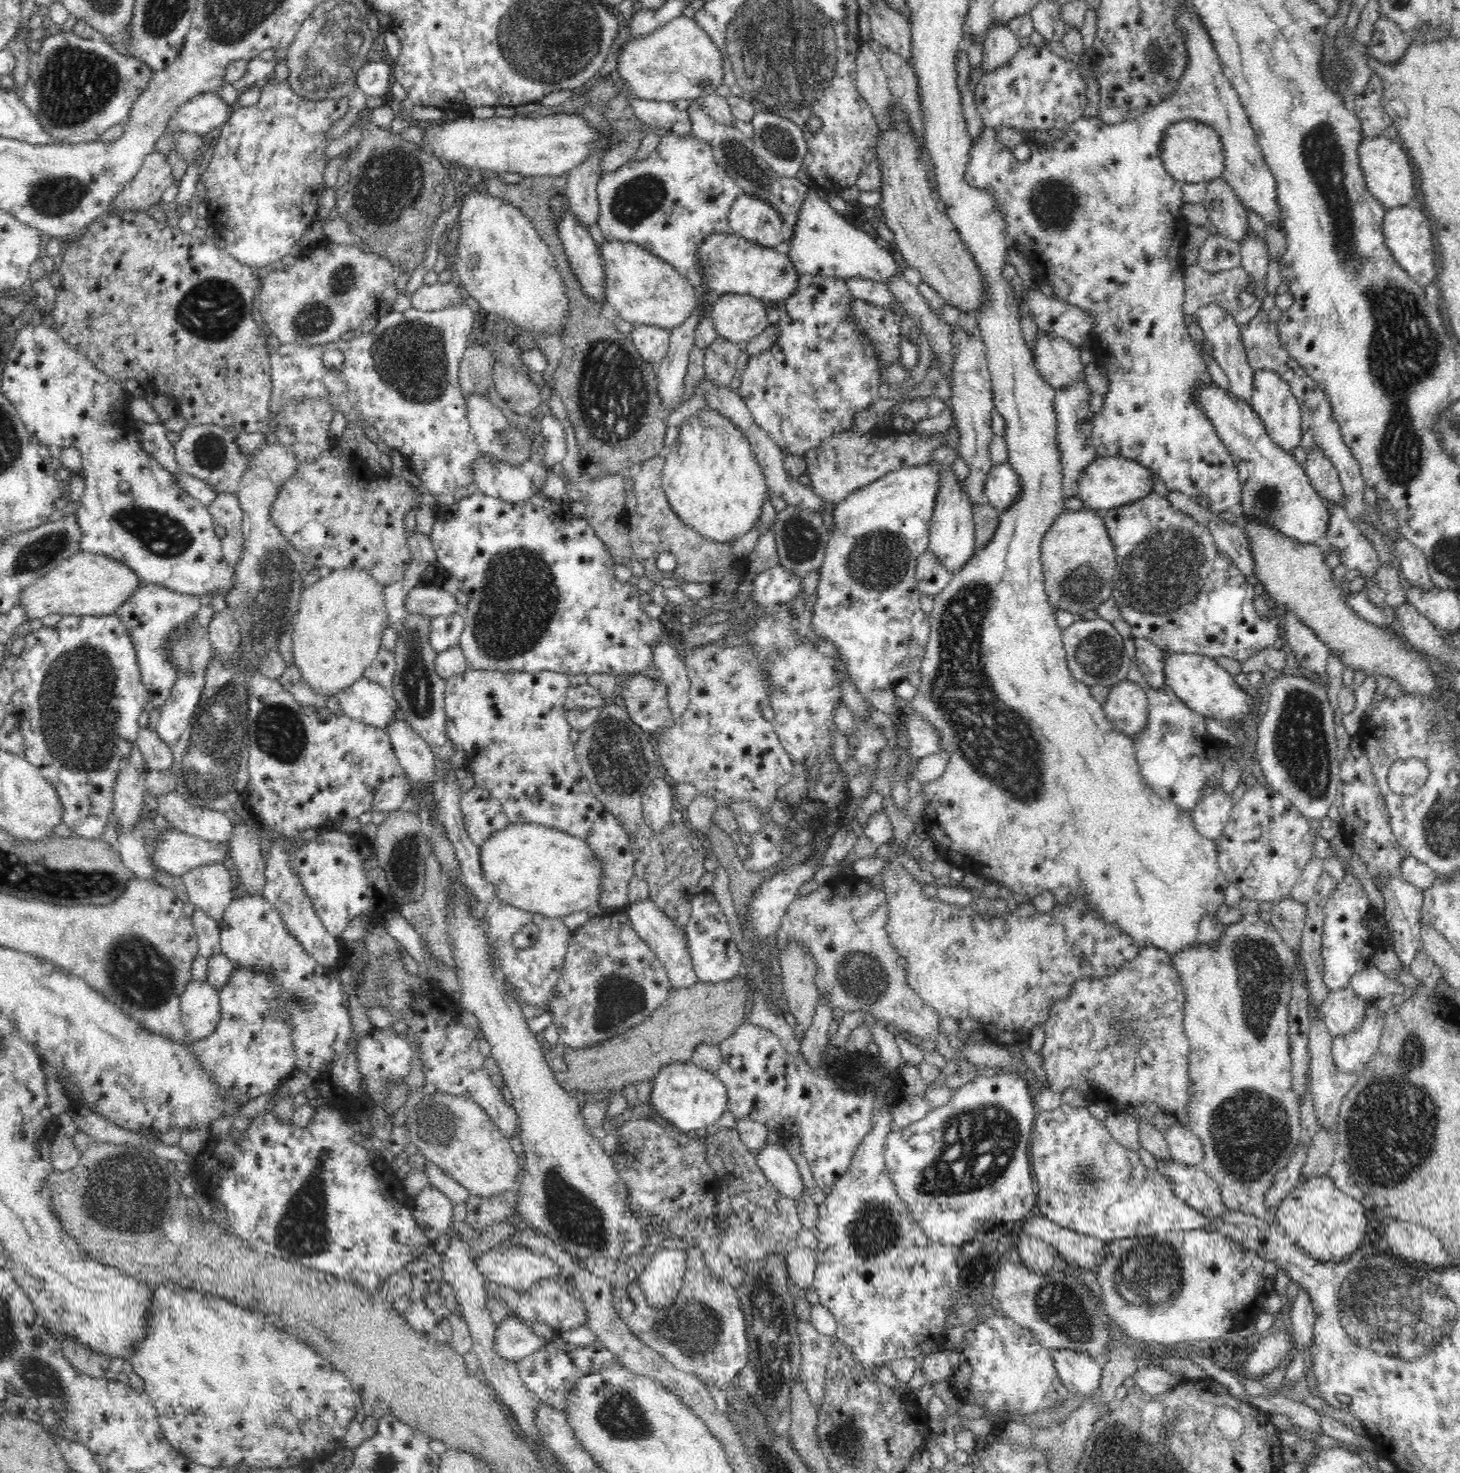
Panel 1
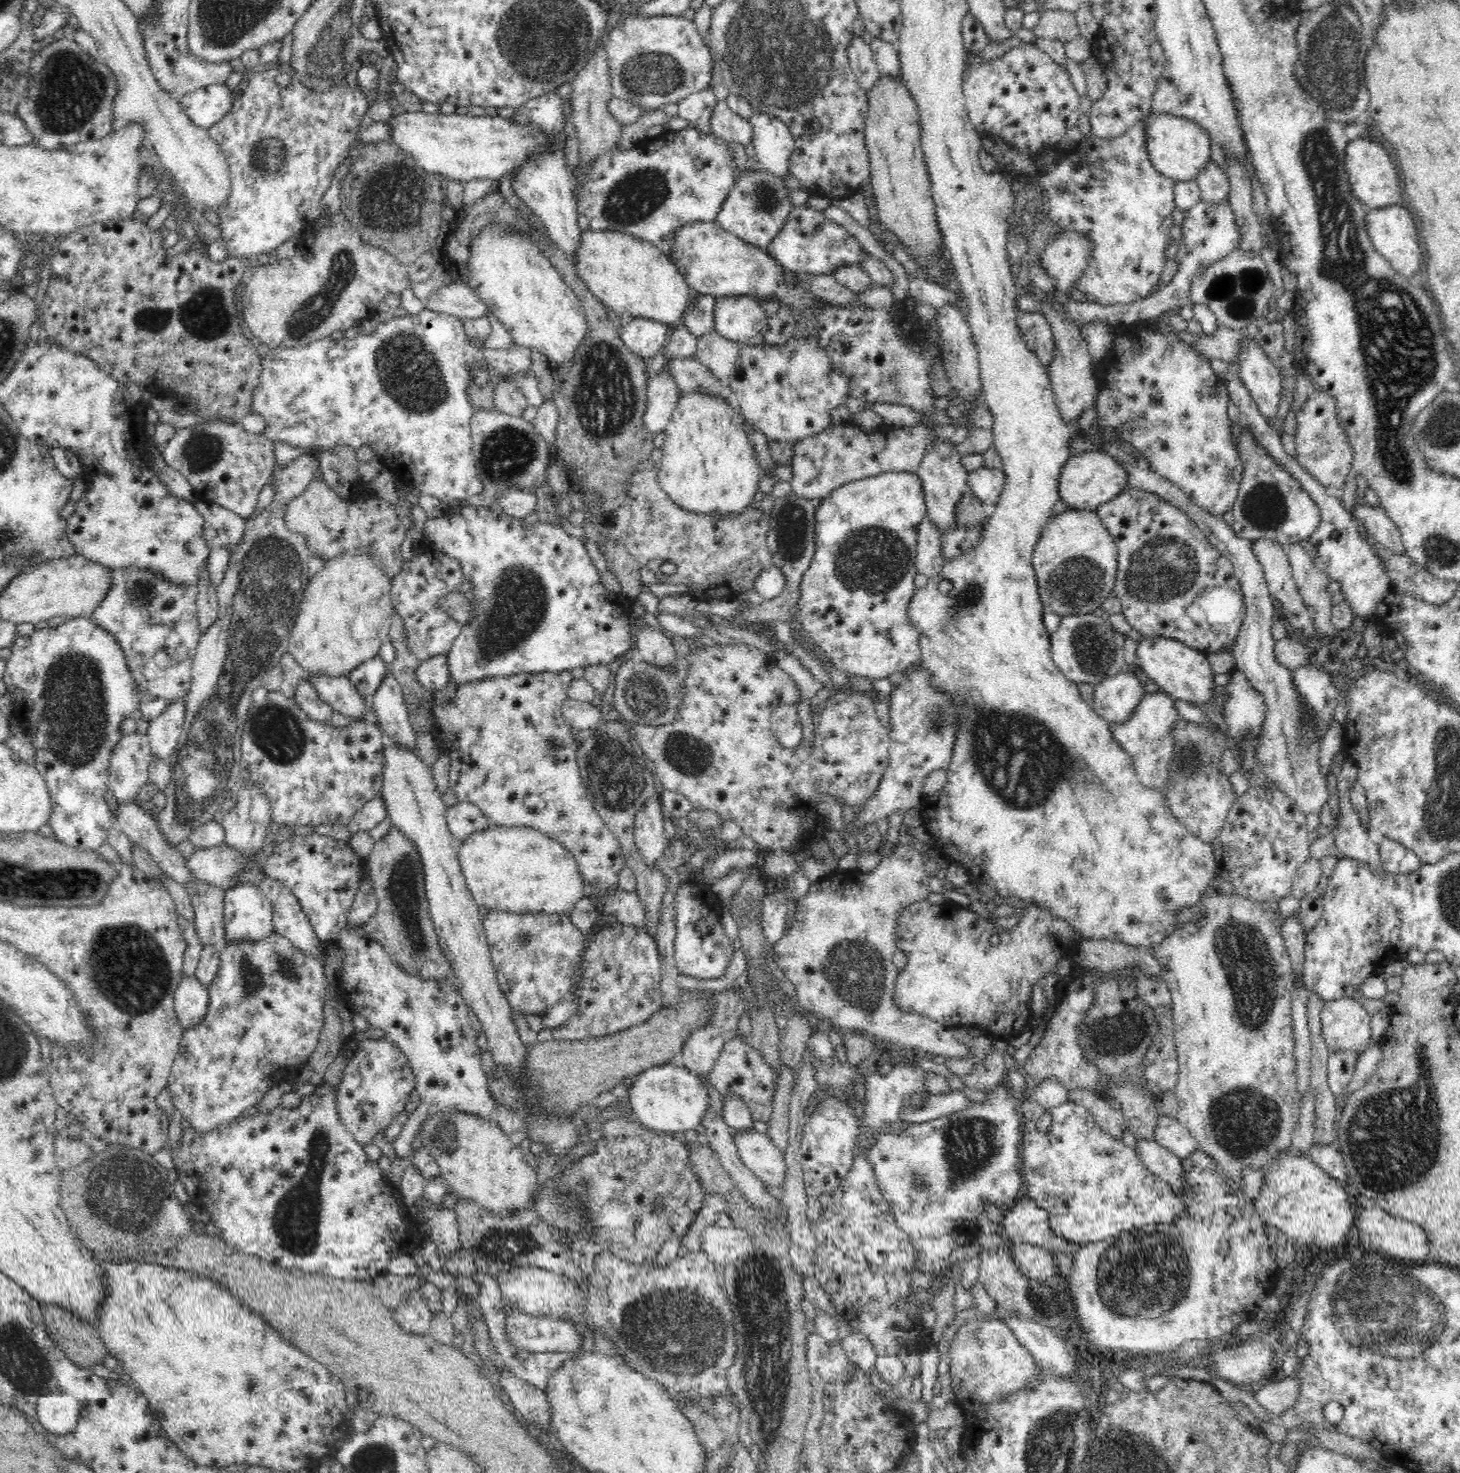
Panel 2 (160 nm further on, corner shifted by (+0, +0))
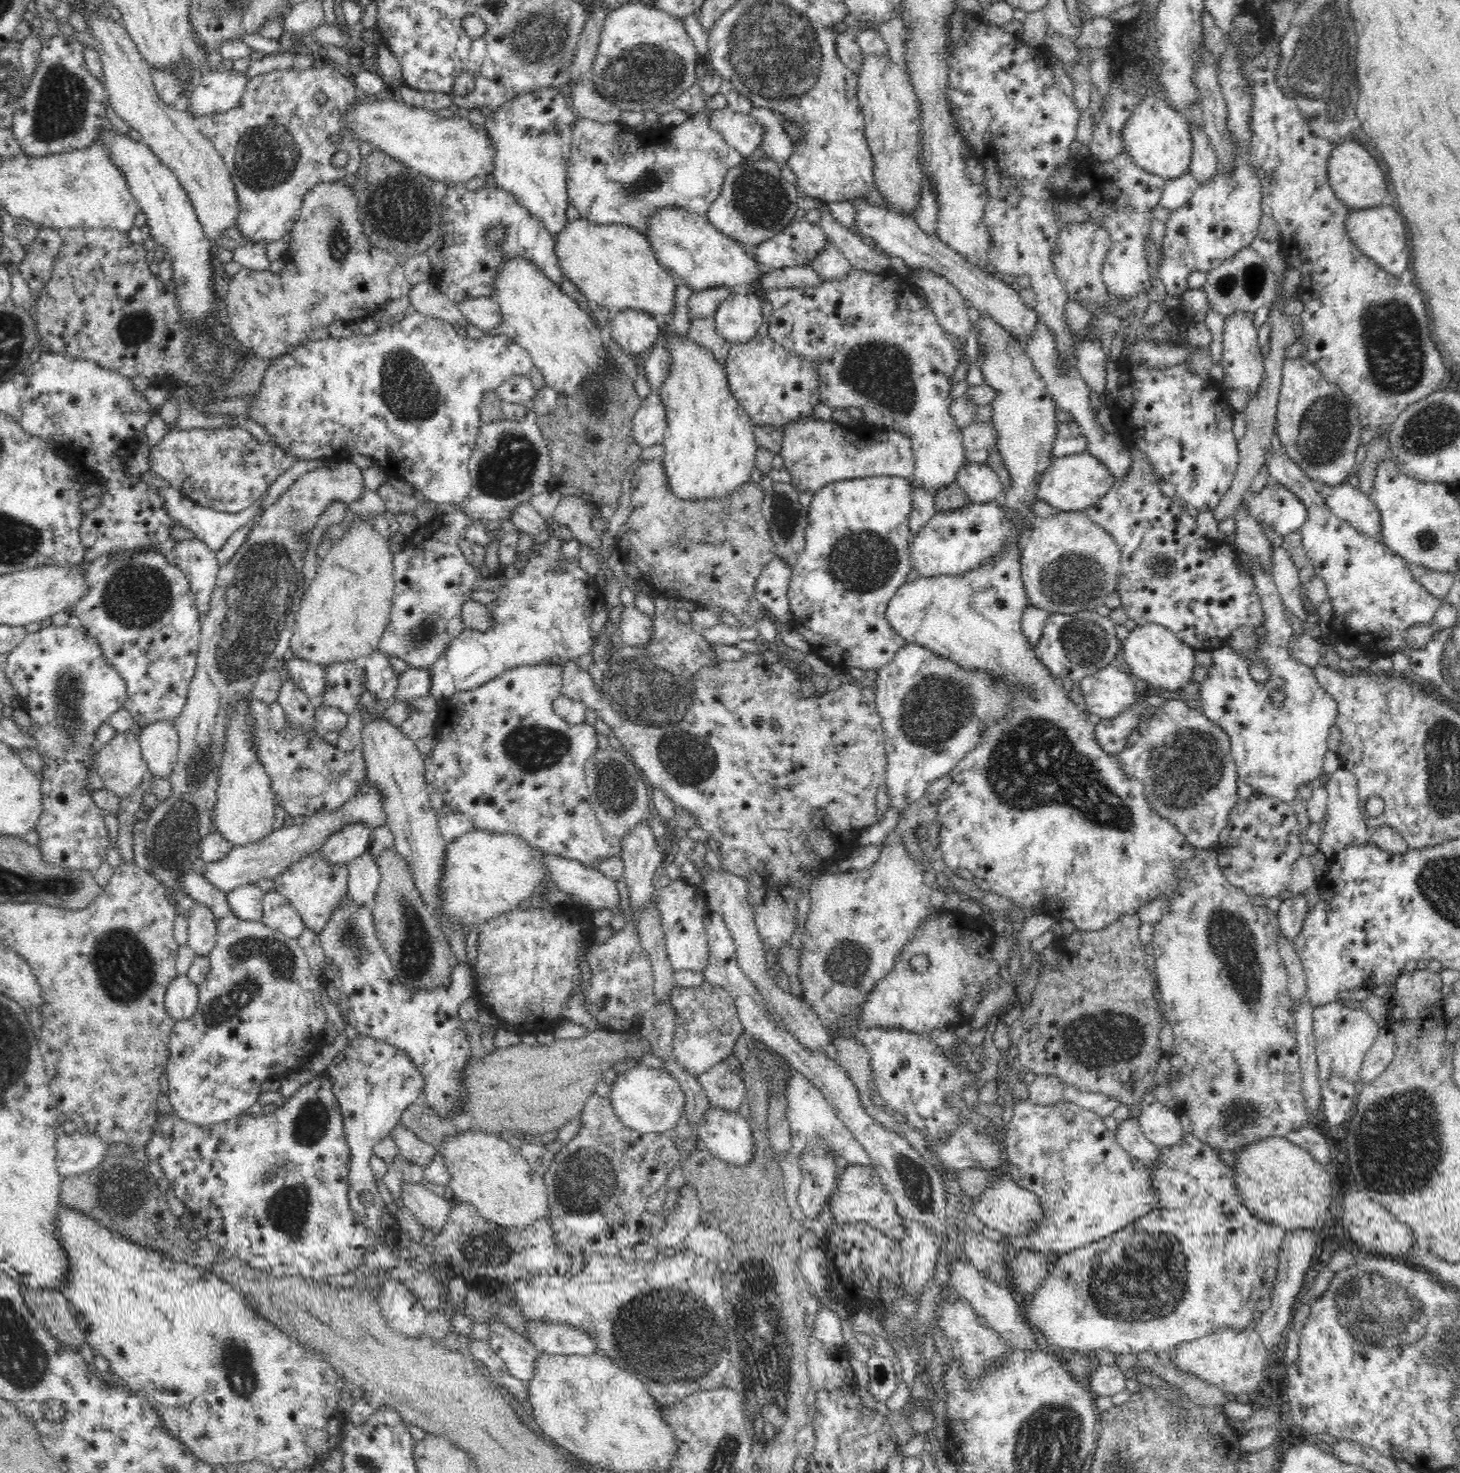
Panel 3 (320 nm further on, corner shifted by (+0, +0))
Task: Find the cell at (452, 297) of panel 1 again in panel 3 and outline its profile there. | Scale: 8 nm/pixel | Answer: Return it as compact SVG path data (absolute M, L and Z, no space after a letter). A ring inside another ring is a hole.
M493 297L468 298L458 308L471 324L483 331L492 332L502 322L502 311Z

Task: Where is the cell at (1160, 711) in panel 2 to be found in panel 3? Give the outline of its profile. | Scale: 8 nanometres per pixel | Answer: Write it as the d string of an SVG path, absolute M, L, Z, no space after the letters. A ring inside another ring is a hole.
M1136 702L1128 710L1111 719L1100 719L1095 724L1095 739L1104 752L1115 755L1125 748L1128 736L1141 723L1141 718L1153 715L1156 708Z

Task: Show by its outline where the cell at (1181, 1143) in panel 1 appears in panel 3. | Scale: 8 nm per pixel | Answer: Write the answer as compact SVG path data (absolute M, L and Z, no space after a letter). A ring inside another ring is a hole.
M1152 1093L1146 1094L1137 1116L1145 1137L1158 1147L1178 1144L1185 1135L1176 1111L1166 1107Z

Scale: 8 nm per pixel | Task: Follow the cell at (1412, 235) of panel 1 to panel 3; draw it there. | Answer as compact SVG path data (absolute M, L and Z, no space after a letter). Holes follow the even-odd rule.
M1377 206L1366 210L1350 210L1346 218L1346 234L1366 256L1369 256L1380 268L1399 276L1408 266L1408 238L1406 238L1405 219L1392 206Z

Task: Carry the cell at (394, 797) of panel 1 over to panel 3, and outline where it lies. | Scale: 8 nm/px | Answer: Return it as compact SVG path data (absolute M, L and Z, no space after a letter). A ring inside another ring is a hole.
M363 822L346 824L338 832L334 832L324 842L321 848L323 859L331 866L336 864L349 864L358 858L364 851L368 850L371 844L370 836L372 828Z

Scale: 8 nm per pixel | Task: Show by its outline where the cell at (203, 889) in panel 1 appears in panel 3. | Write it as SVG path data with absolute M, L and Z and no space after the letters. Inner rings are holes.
M198 902L192 904L189 916L185 919L186 944L195 952L195 956L209 956L215 948L217 927L211 909Z

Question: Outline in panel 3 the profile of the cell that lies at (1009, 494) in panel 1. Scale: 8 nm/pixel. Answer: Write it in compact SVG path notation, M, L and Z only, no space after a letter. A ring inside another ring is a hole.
M970 464L958 472L957 484L971 501L988 503L995 501L1002 492L1003 485L995 470L986 464Z

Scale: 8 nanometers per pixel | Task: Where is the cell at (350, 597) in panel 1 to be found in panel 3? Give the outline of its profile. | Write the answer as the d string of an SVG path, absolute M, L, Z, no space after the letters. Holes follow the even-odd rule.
M370 523L350 524L342 540L334 541L328 554L319 560L320 567L299 602L294 628L291 629L290 648L294 656L320 666L356 661L379 650L379 640L390 620L395 587L392 547Z

